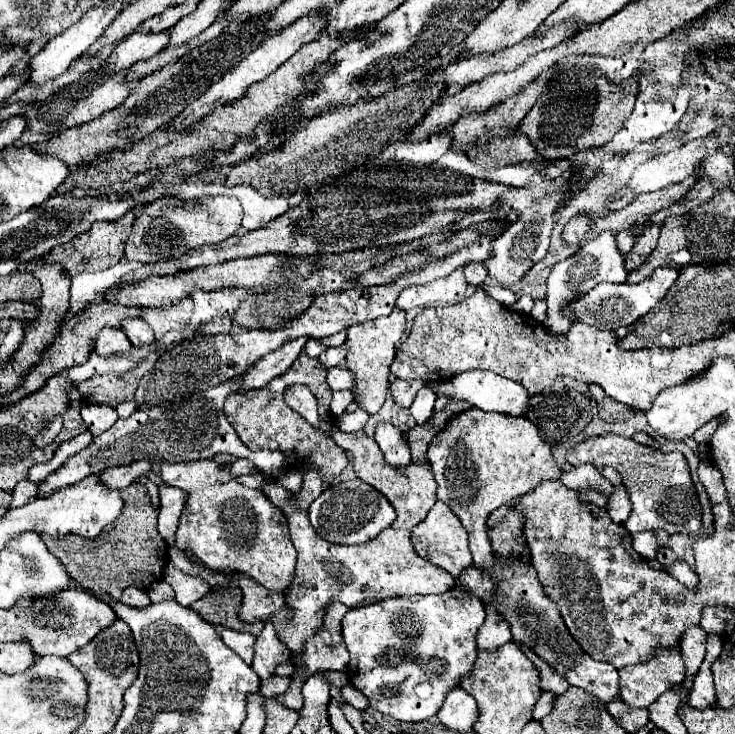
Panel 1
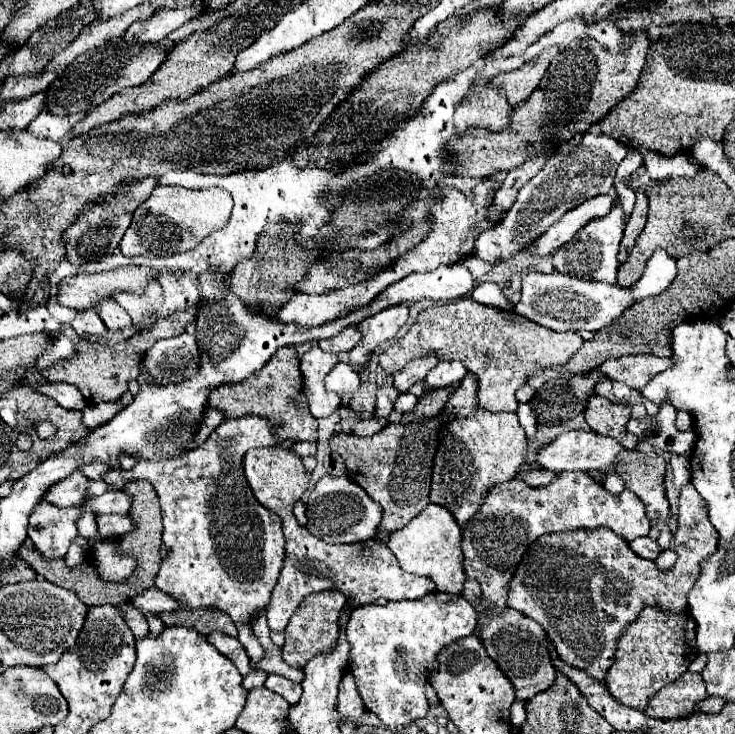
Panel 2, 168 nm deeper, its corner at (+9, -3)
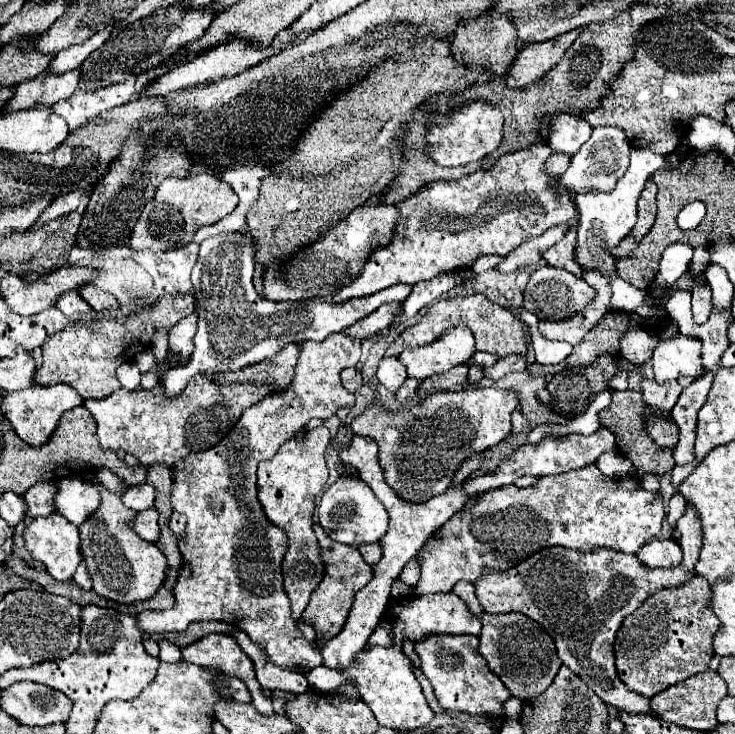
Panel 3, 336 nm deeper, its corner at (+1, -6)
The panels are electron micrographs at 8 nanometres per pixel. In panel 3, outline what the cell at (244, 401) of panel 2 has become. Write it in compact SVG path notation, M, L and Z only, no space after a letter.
M287 344L271 360L261 360L259 364L247 366L247 368L239 370L239 372L215 372L213 380L217 384L231 384L231 382L275 384L277 390L283 390L293 380L297 356L299 356L297 344Z

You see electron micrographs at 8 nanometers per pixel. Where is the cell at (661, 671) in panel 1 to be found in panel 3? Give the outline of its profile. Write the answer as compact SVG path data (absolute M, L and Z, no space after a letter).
M695 574L691 580L687 580L685 584L679 584L675 588L661 588L659 592L651 594L633 614L629 614L619 632L615 634L615 664L617 664L617 672L619 678L625 682L625 686L641 696L655 696L659 692L663 692L665 688L679 684L703 670L707 670L709 666L705 666L705 658L707 662L713 656L713 636L719 630L719 618L711 612L711 584L707 584L707 580L703 580L703 576Z

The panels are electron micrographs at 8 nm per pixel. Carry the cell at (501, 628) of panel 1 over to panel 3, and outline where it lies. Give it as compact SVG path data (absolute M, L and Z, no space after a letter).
M595 464L555 476L541 476L537 484L529 488L517 488L515 484L495 488L481 494L469 510L459 510L437 530L437 542L433 542L433 546L427 544L421 552L417 552L415 558L419 560L421 576L413 592L417 592L417 596L451 592L457 580L475 582L485 570L505 570L549 546L563 546L579 552L609 548L623 554L635 554L643 544L647 544L649 538L659 534L663 514L665 508L661 492L645 490L639 476L603 476Z

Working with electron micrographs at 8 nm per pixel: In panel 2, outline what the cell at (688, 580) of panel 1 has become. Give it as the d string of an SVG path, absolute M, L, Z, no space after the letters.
M663 551L663 553L655 559L655 563L657 563L659 571L669 571L669 569L675 565L675 559L677 559L677 553L675 553L675 551Z

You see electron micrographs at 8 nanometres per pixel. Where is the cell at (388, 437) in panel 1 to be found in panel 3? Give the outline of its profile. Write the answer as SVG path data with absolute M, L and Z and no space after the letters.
M393 356L393 358L383 358L383 360L379 362L377 378L379 378L379 382L381 382L387 390L397 392L397 388L405 382L407 372L405 372L401 360L399 360L397 356Z

